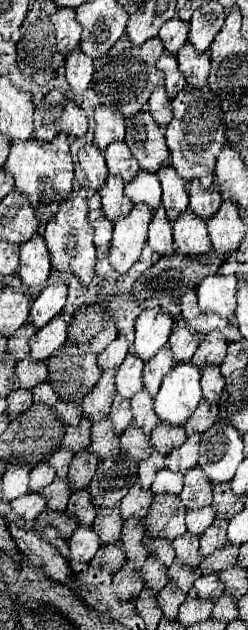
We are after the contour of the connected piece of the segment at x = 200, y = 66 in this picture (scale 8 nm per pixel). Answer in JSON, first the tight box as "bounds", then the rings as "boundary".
{"bounds":[177,42,211,86],"boundary":[[[185,42],[181,46],[181,50],[177,52],[177,60],[179,60],[179,68],[187,78],[187,86],[193,84],[205,84],[207,76],[209,76],[209,68],[211,68],[211,52],[203,52],[199,54],[193,44]]]}

